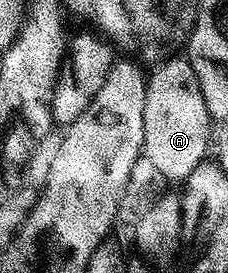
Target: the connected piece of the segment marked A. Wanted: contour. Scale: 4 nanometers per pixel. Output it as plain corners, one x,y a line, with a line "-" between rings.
170,57
158,62
152,72
148,72
145,84
147,97
143,105
143,141
147,157
163,173
166,181
188,179
200,163
206,162
211,151
211,120
207,101
199,89
199,77
191,69
188,58

